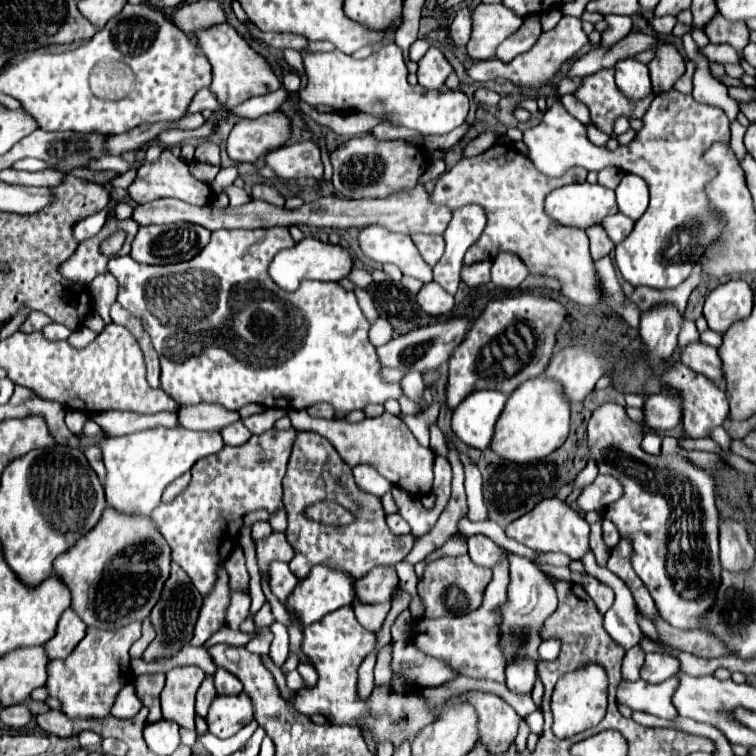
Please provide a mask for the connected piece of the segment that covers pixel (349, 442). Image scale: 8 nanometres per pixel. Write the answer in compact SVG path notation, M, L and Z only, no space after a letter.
M301 409L301 411L289 411L289 419L295 429L315 431L315 433L321 433L325 439L329 439L333 447L337 449L337 453L341 455L341 459L349 467L369 465L379 475L389 479L395 487L401 487L415 497L427 495L431 491L435 455L431 449L425 449L417 443L413 433L407 429L407 425L399 417L391 413L383 413L375 419L347 423L347 421L337 421L337 419L317 419Z

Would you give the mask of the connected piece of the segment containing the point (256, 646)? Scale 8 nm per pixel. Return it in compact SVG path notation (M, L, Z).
M261 629L259 635L247 645L249 651L257 653L257 655L267 655L269 653L269 645L271 645L273 637L271 637L271 631L269 629Z

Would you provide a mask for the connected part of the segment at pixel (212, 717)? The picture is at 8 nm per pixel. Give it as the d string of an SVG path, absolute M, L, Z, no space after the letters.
M247 693L215 695L215 701L211 703L207 713L209 733L217 735L219 739L235 735L251 719L253 719L253 705Z

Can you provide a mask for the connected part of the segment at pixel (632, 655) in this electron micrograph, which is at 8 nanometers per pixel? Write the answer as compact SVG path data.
M639 645L631 647L631 649L627 651L627 655L625 655L625 659L623 659L621 677L623 677L625 681L637 681L637 679L639 679L639 669L641 669L643 661L645 661L645 651L643 651Z

